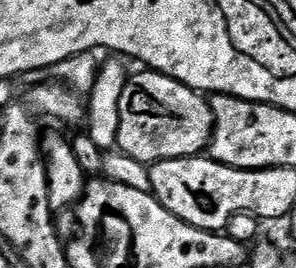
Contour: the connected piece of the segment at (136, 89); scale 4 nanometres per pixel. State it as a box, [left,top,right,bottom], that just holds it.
[118,71,215,166]

